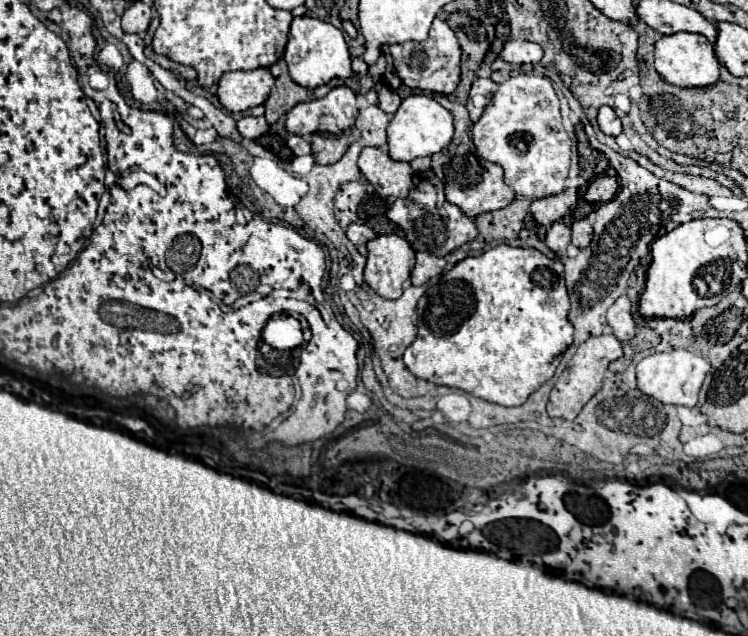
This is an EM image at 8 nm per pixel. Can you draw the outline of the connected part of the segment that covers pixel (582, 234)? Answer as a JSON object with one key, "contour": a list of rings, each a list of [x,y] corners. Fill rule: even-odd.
{"contour":[[[586,219],[574,221],[572,225],[572,245],[576,247],[588,247],[592,241],[592,225]]]}

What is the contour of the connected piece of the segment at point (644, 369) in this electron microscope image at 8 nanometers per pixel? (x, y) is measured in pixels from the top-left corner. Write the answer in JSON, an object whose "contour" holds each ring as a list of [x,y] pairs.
{"contour":[[[672,349],[668,353],[654,353],[654,355],[644,357],[636,365],[636,377],[638,377],[638,387],[640,391],[644,391],[644,395],[650,395],[656,401],[666,403],[666,405],[694,407],[698,403],[702,381],[710,370],[710,363],[706,359],[684,349]]]}

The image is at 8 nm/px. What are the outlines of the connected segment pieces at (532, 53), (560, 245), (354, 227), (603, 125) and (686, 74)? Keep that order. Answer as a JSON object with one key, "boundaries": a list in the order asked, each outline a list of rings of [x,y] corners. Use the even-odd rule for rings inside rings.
{"boundaries":[[[[506,41],[504,49],[500,51],[500,57],[506,61],[506,63],[512,63],[512,65],[522,65],[522,63],[538,63],[542,59],[542,47],[536,45],[536,43],[530,43],[530,41]]],[[[554,223],[548,227],[546,233],[546,245],[550,251],[554,251],[558,257],[566,253],[566,247],[570,245],[570,229],[564,223]]],[[[352,223],[352,225],[346,227],[346,237],[354,243],[354,247],[356,247],[362,255],[366,255],[366,243],[368,243],[370,239],[374,239],[376,233],[374,233],[370,227],[362,225],[362,223]]],[[[602,105],[598,109],[598,127],[600,127],[602,133],[612,135],[612,137],[616,137],[616,135],[622,133],[622,123],[620,123],[618,115],[614,113],[614,109],[608,107],[608,105]]],[[[682,31],[676,35],[662,35],[654,43],[654,69],[664,81],[676,87],[708,87],[720,81],[720,63],[714,55],[714,47],[698,33]]]]}

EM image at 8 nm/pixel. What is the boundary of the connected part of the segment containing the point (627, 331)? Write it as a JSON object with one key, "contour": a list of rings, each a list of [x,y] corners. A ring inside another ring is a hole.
{"contour":[[[628,297],[616,299],[616,303],[608,309],[606,321],[612,327],[614,337],[618,337],[622,343],[630,341],[636,335],[636,323],[634,323],[632,313],[630,313],[630,301],[628,301]]]}

